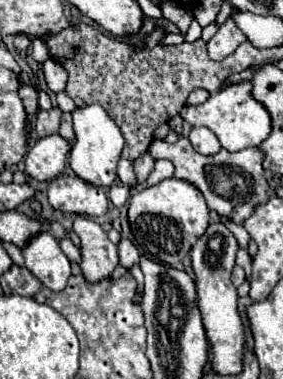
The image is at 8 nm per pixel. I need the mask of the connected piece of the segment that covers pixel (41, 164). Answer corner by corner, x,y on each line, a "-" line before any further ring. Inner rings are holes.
61,134
41,138
25,156
25,172
39,182
49,182
63,172
69,150
71,144

